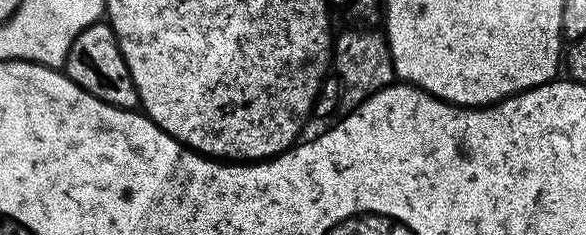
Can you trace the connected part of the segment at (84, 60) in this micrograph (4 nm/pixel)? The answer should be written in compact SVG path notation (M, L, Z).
M110 23L90 24L69 46L69 54L65 65L65 75L81 90L93 94L101 102L114 108L135 110L140 107L137 86L133 86L133 78L129 74L129 66L121 54L121 46L115 37Z

